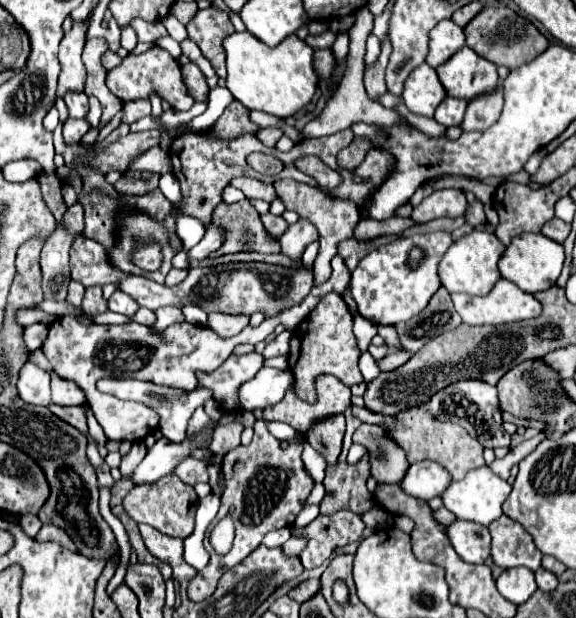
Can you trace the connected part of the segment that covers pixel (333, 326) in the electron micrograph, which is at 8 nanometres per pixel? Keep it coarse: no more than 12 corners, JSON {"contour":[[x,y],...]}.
{"contour":[[335,292],[293,332],[295,394],[333,374],[363,382],[353,316]]}

